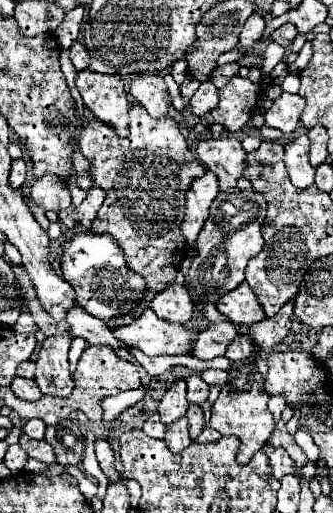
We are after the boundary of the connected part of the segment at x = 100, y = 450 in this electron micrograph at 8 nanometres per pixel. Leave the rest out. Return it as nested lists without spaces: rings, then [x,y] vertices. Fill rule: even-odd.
[[[101,439],[95,441],[95,455],[97,455],[97,461],[99,461],[103,473],[109,477],[109,481],[121,479],[121,475],[113,467],[113,449],[109,447],[107,441],[101,441]]]

